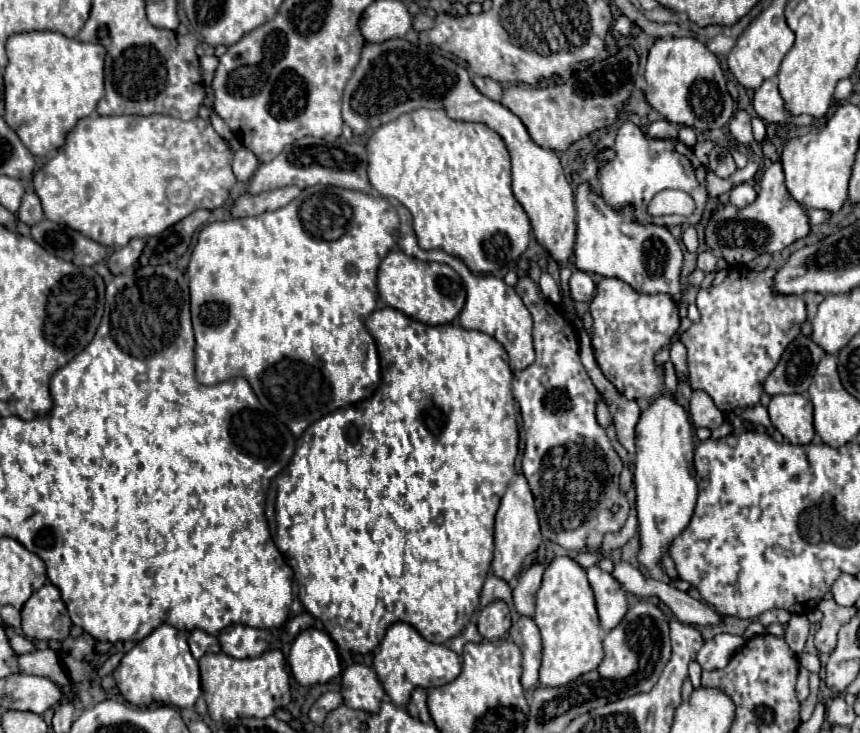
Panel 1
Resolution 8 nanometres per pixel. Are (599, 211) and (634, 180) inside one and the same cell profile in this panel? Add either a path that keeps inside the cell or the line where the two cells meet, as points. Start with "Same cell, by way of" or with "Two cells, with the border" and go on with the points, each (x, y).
Two cells, with the border (598, 193), (609, 206), (616, 209), (627, 204), (635, 205), (636, 221), (640, 223), (660, 224), (673, 230)

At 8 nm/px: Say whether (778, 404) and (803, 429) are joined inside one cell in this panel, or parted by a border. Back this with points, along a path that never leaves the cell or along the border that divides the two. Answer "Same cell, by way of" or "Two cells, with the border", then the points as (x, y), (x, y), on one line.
Same cell, by way of (803, 426)

